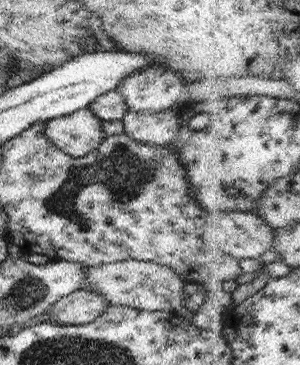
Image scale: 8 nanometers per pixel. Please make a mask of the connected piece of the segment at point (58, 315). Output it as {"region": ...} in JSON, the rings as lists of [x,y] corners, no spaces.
{"region":[[[88,288],[78,289],[49,307],[49,321],[56,324],[88,324],[100,316],[107,305],[106,298],[98,292]]]}

